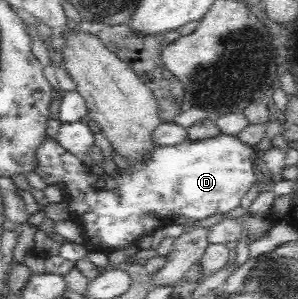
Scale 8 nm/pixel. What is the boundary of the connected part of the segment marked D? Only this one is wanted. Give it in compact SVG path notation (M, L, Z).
M79 122L60 123L57 137L45 135L35 146L32 155L32 171L49 187L57 187L63 196L63 205L69 213L67 221L79 227L83 244L88 253L107 254L123 251L134 240L141 240L143 235L151 235L158 229L169 227L179 219L205 221L207 217L223 215L239 206L241 199L249 193L256 182L253 170L253 153L256 148L241 143L234 135L221 134L205 141L180 141L175 145L153 146L148 152L128 159L128 165L118 167L107 173L93 173L90 167L82 163L81 155L88 153L94 142L94 134Z

